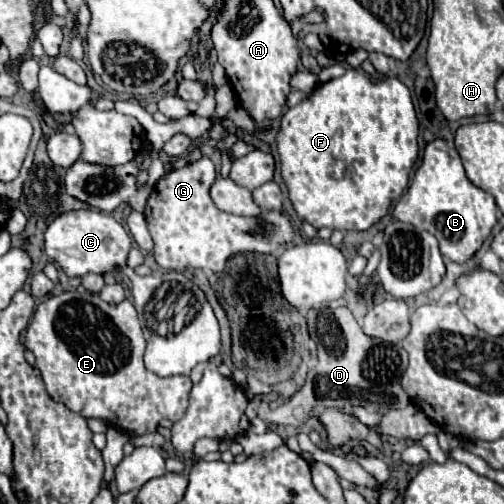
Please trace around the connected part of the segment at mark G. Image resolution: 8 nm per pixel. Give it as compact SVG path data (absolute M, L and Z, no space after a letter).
M201 157L195 163L165 173L153 187L145 207L145 219L155 241L155 261L165 271L201 269L205 273L221 273L231 255L247 251L277 255L293 241L295 231L281 211L261 211L257 217L243 217L217 209L209 197L213 181L215 167L211 159Z

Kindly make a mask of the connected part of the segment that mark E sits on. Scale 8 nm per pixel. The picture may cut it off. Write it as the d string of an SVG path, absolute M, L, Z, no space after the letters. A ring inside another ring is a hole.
M65 291L61 295L51 295L37 305L35 315L25 333L25 347L35 355L35 365L39 367L47 393L57 401L67 405L71 411L83 417L97 417L117 425L125 433L153 433L161 419L177 421L185 415L187 397L191 391L191 379L185 375L177 377L157 377L143 367L145 339L137 319L137 311L129 299L111 305L99 295L89 291Z

